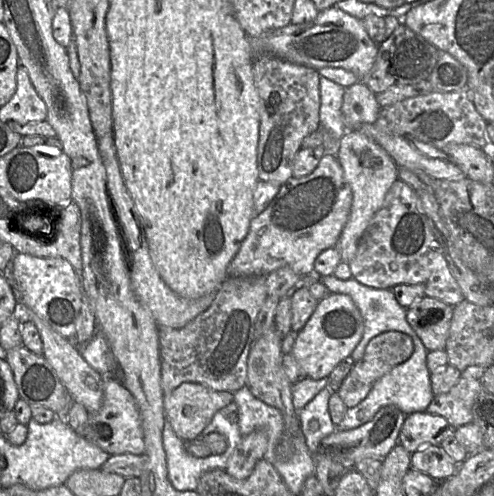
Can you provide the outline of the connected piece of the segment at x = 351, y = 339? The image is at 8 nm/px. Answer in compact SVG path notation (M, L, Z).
M333 293L318 302L305 326L298 332L291 355L307 378L327 378L343 359L350 356L364 331L363 318L350 296Z

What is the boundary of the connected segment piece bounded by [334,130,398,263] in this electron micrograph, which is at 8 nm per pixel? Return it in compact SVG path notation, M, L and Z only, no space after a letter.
M357 130L345 132L340 140L336 158L343 169L344 178L351 187L352 205L349 218L334 247L340 254L341 262L349 263L356 253L361 236L381 207L387 191L398 178L398 166L380 145Z

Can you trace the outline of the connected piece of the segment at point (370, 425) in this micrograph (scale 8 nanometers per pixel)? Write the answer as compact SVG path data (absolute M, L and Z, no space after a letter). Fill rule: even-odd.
M394 405L382 407L367 423L351 430L335 430L319 443L314 454L314 462L318 459L330 459L341 462L346 469L353 468L356 461L364 458L384 459L398 444L400 430L407 415Z

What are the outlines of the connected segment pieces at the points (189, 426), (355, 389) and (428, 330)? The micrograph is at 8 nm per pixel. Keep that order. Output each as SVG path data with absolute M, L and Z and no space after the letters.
M185 382L164 394L164 411L175 434L185 442L200 436L214 414L233 402L234 393Z
M398 331L384 332L372 338L366 346L362 359L354 363L337 391L346 407L348 409L353 408L362 402L370 393L375 382L393 367L408 360L413 353L413 349L414 345L411 337Z
M423 296L406 309L406 320L427 351L445 350L453 307L439 299Z

